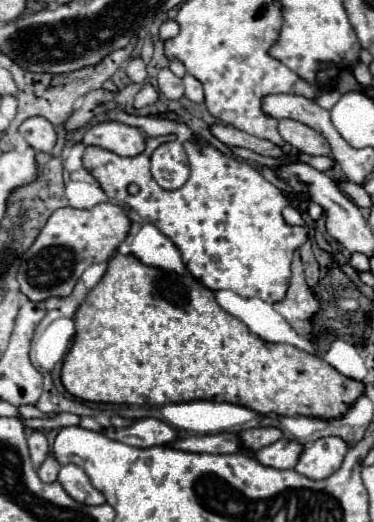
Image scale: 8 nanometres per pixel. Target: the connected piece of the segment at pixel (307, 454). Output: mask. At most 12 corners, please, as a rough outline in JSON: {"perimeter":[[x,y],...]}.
{"perimeter":[[341,437],[305,447],[295,471],[309,479],[333,475],[349,451]]}

